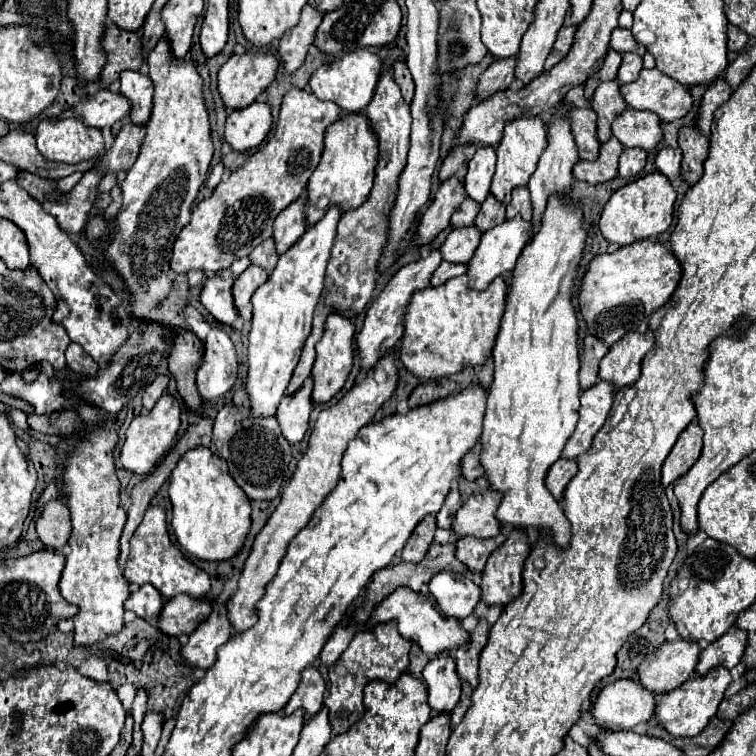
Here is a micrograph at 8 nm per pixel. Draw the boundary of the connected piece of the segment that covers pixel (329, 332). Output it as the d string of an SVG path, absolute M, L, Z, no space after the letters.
M330 313L326 319L326 331L320 343L316 345L316 363L312 369L314 377L314 391L312 391L312 401L314 403L326 403L330 401L346 383L348 373L352 371L354 365L354 323L352 319L340 315L340 313Z

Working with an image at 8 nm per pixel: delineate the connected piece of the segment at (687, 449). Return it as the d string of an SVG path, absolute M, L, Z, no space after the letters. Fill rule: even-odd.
M690 423L682 435L678 437L676 445L672 447L670 455L662 465L662 485L668 487L676 479L680 479L700 457L702 449L702 429L696 423Z

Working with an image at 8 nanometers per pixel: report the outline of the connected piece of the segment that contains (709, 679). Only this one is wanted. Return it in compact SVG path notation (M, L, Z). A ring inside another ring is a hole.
M722 665L710 669L706 675L694 675L678 689L672 689L670 693L664 693L662 697L658 697L658 709L654 717L668 733L676 737L694 737L708 725L710 717L716 713L720 701L724 699L724 691L730 683L732 683L732 675Z

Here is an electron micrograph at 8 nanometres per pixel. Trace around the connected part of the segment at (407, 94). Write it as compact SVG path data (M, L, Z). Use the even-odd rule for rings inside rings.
M398 59L392 65L392 69L394 69L394 79L400 85L404 99L410 103L412 101L412 95L414 95L414 81L412 81L412 75L410 75L410 69L408 69L406 61L404 59Z

